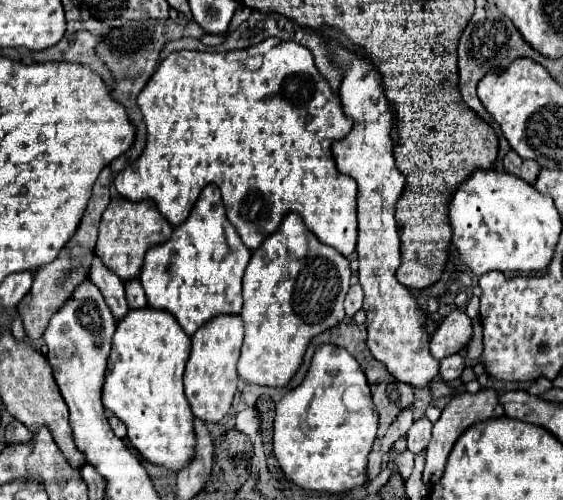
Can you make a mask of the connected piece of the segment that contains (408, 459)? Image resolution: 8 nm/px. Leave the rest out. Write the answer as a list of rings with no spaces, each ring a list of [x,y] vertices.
[[[404,452],[405,455],[398,455],[395,458],[398,473],[402,475],[406,481],[413,473],[414,469],[414,454],[411,452]]]

